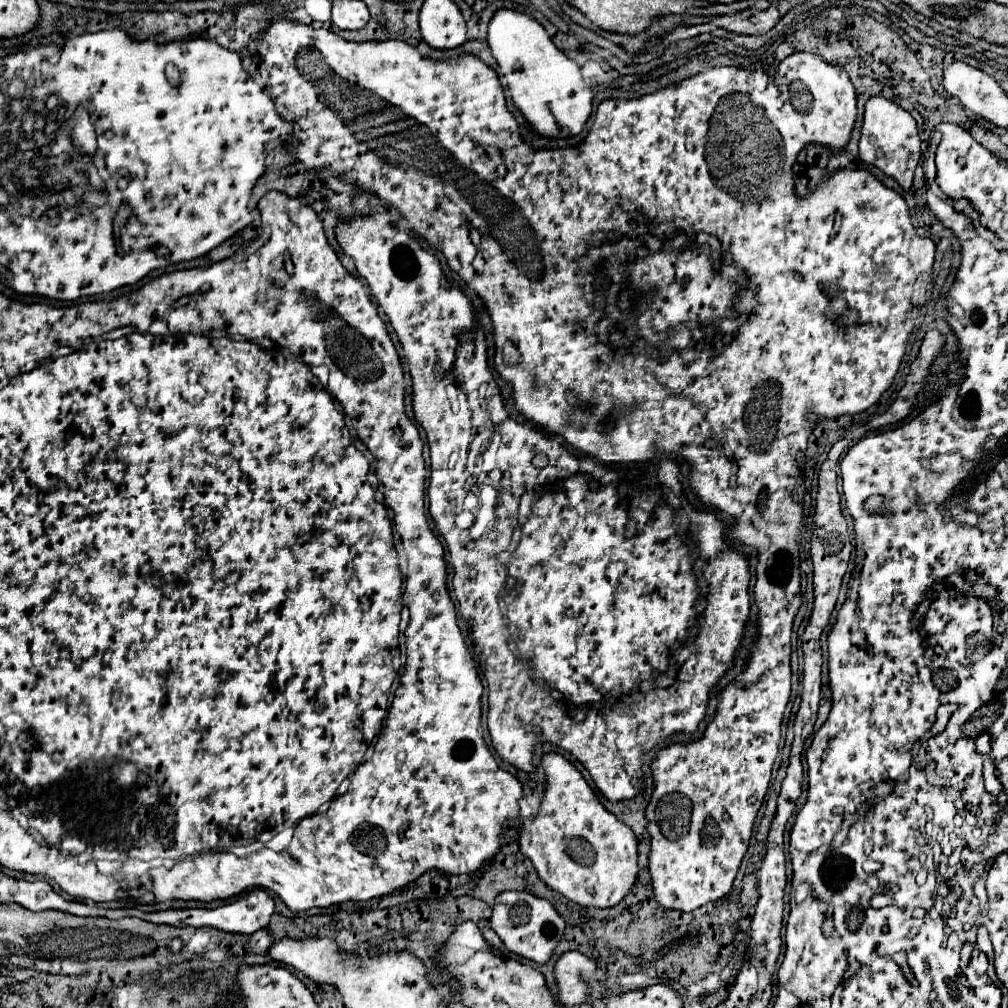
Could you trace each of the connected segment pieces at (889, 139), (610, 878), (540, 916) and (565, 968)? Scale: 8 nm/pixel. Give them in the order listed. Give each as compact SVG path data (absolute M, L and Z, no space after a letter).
M869 97L865 101L861 139L859 139L859 157L865 163L871 163L877 169L881 169L885 175L893 177L905 191L913 183L913 171L921 157L919 145L921 141L917 133L917 123L909 111L901 109L899 105L895 105L885 97Z
M543 753L541 767L545 771L545 791L539 811L525 825L517 827L519 849L533 863L539 879L553 891L565 895L581 907L613 907L633 887L637 877L637 839L633 831L617 821L595 797L583 775L559 753Z
M503 891L495 897L491 907L491 929L501 937L509 951L535 963L547 963L563 935L565 923L547 899L527 891Z
M579 951L563 953L555 963L555 983L559 993L555 995L557 1001L565 1007L585 1003L587 995L587 981L593 979L595 963Z

